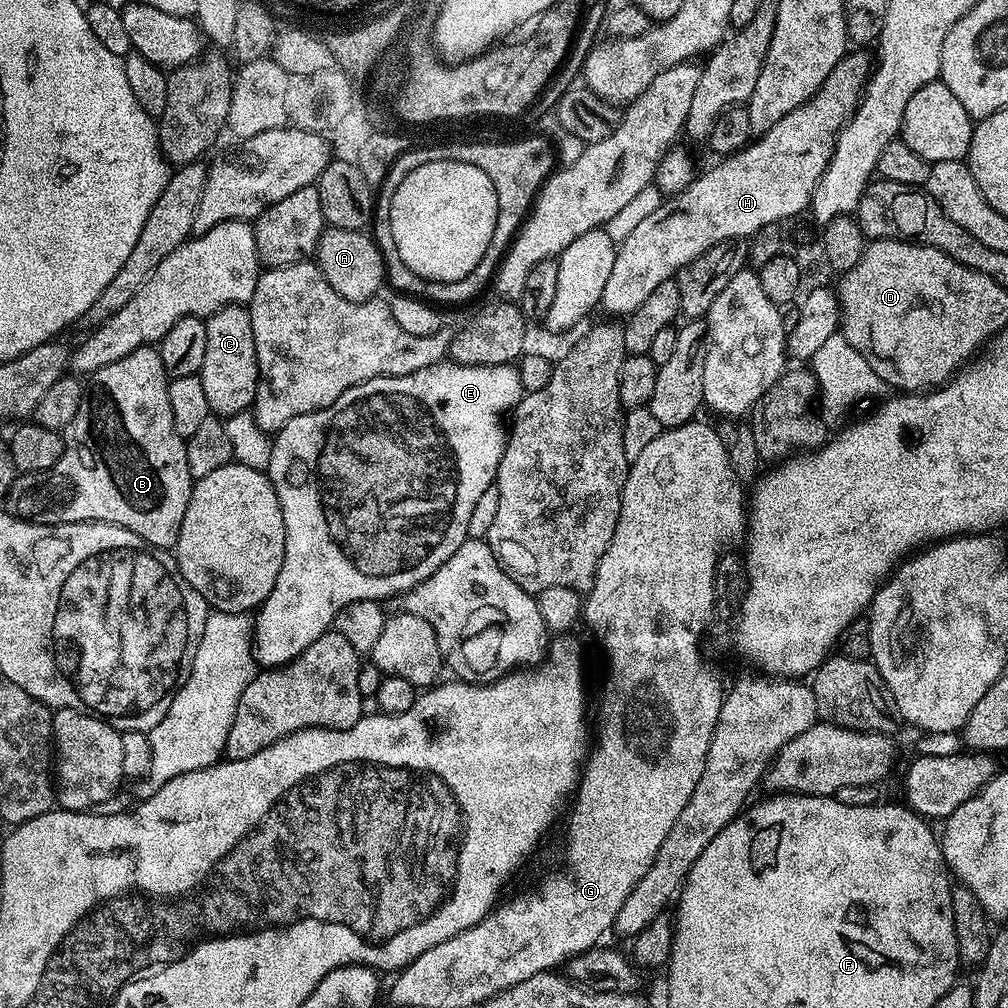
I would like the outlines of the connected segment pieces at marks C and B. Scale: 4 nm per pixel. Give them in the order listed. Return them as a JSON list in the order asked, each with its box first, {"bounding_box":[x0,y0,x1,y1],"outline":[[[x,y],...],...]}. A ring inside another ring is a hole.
[{"bounding_box":[198,304,260,418],"outline":[[[228,304],[206,320],[206,359],[198,374],[202,390],[206,390],[209,413],[227,418],[249,411],[256,401],[256,386],[260,371],[256,365],[254,330],[250,326],[247,307]]]},{"bounding_box":[2,346,193,549],"outline":[[[145,346],[91,373],[78,414],[63,429],[64,453],[50,470],[21,472],[2,497],[3,507],[32,524],[113,524],[122,526],[155,548],[175,549],[178,530],[190,502],[193,479],[186,463],[186,440],[174,430],[170,414],[169,377],[155,347]]]}]

